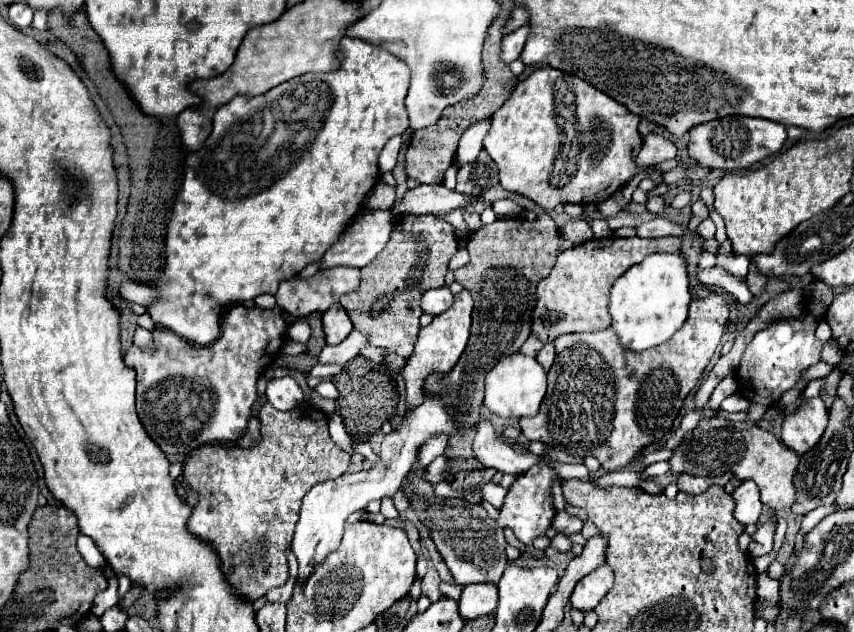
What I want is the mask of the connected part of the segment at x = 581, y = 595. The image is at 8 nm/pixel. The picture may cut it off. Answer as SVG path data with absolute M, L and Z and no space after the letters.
M603 562L599 568L595 568L577 582L569 602L573 608L579 608L583 612L593 610L599 604L599 600L611 590L611 586L613 586L613 570L607 562Z

